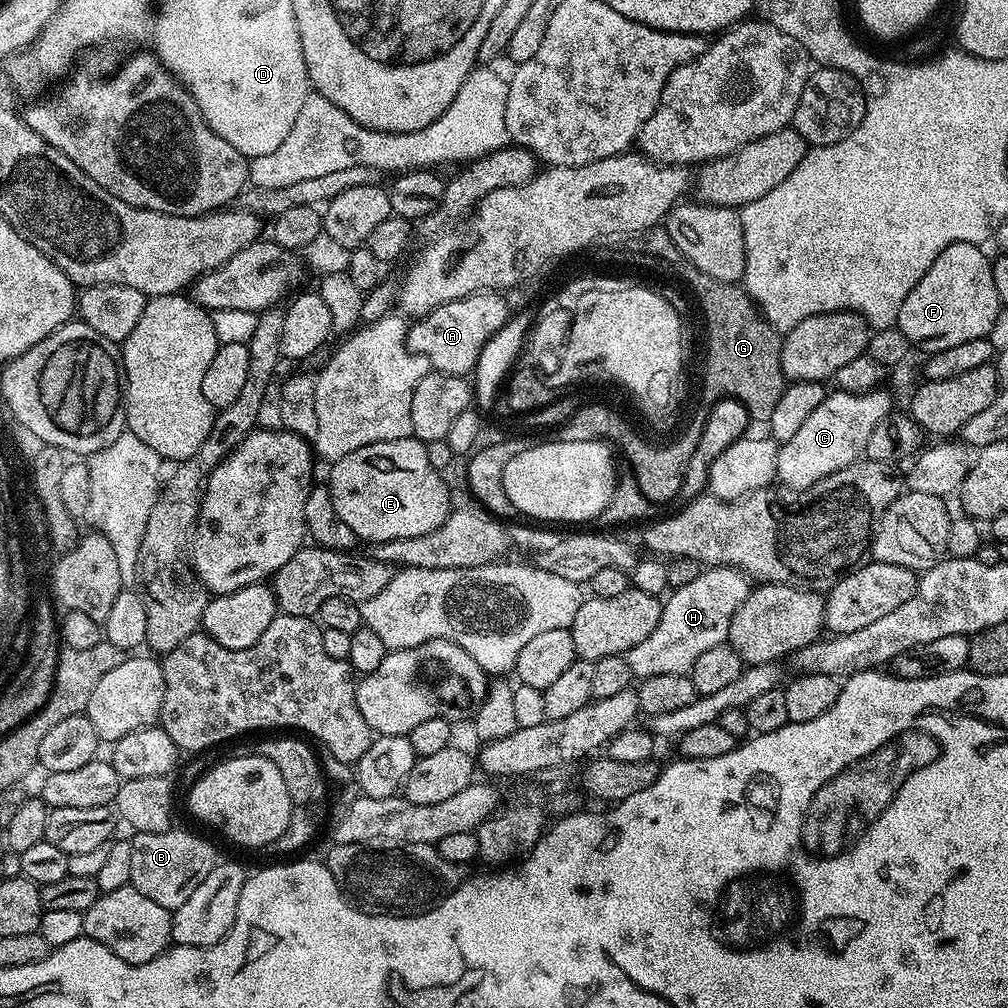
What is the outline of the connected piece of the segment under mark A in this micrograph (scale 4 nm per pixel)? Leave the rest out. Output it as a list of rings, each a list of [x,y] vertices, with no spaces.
[[[494,296],[476,297],[475,300],[458,298],[409,323],[408,349],[422,354],[422,358],[430,361],[435,371],[467,377],[476,371],[479,354],[486,342],[501,330],[509,317],[509,303]]]

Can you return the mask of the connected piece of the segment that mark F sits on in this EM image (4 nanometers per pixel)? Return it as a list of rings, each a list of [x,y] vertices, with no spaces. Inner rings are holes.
[[[954,242],[934,258],[934,266],[922,274],[922,282],[906,294],[906,302],[902,302],[902,310],[898,310],[895,327],[906,334],[909,345],[913,349],[921,348],[924,354],[938,350],[950,350],[950,346],[958,346],[962,342],[974,342],[974,338],[991,337],[996,328],[996,319],[1000,316],[1002,305],[998,298],[998,289],[994,286],[992,260],[984,253],[979,244]]]

